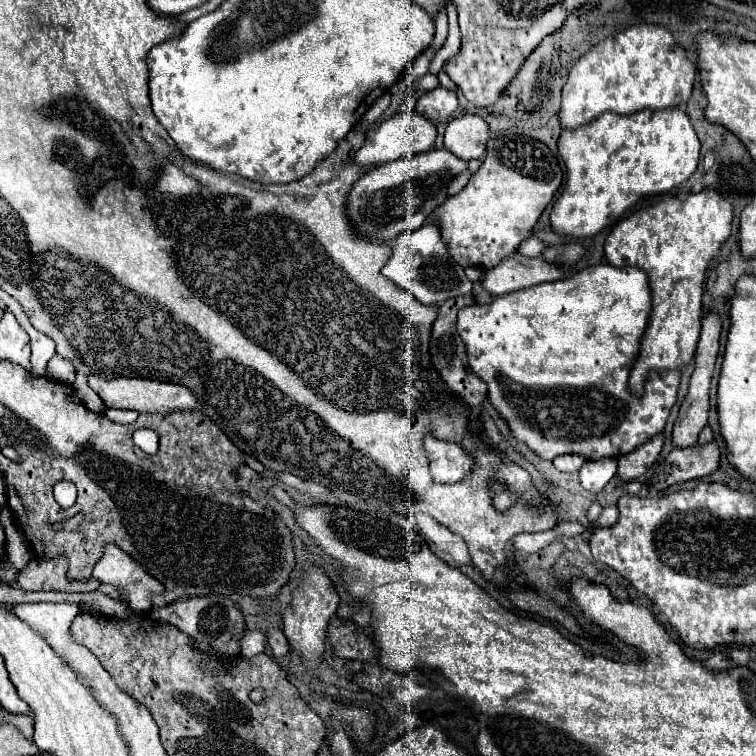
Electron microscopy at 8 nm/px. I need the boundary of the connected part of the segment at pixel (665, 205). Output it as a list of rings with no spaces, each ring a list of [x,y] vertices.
[[[717,189],[689,193],[685,201],[667,197],[621,219],[605,241],[607,261],[615,267],[633,265],[647,271],[653,293],[653,311],[643,335],[639,361],[631,373],[631,389],[641,393],[645,373],[651,369],[681,369],[687,365],[699,341],[701,299],[707,267],[719,257],[723,241],[731,233],[733,205]]]

